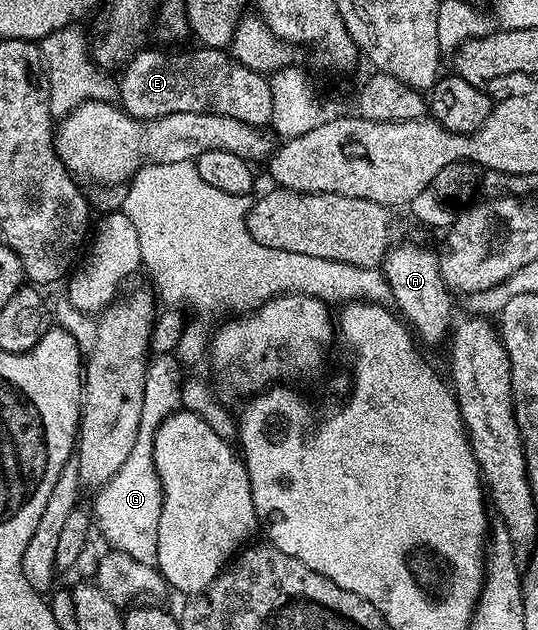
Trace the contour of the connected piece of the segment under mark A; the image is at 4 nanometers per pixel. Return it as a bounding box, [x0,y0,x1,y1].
[384,246,452,343]

